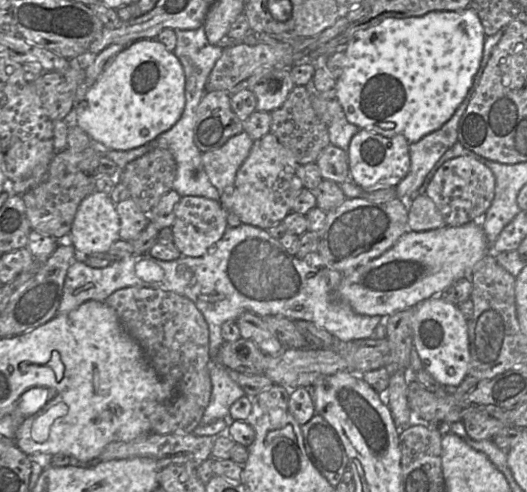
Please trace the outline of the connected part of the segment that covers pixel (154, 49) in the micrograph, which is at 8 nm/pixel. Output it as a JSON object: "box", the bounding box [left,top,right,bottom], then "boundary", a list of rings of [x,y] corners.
{"box":[76,38,185,151],"boundary":[[[147,38],[137,40],[129,44],[113,58],[113,60],[106,67],[106,69],[100,75],[95,84],[88,89],[85,95],[85,99],[76,106],[76,124],[89,135],[92,141],[99,142],[105,147],[112,150],[126,151],[147,144],[156,139],[163,132],[166,132],[171,129],[180,119],[184,108],[185,74],[181,62],[173,54],[173,52],[168,51],[166,47],[162,43],[160,43],[156,38]]]}

